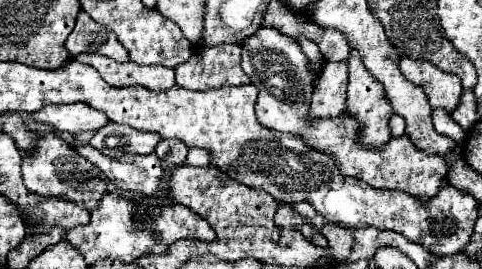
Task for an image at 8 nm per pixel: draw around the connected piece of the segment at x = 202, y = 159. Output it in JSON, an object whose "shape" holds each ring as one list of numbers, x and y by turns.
{"shape":[[190,149,188,157,186,157,186,163,188,165,200,165,200,167,210,165,210,155,204,149]]}

